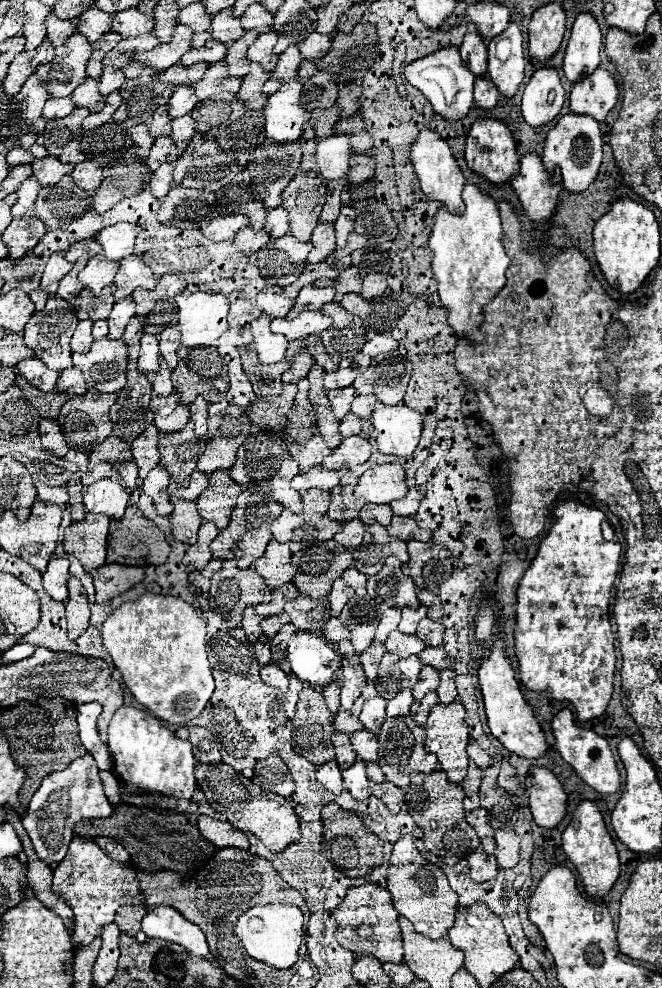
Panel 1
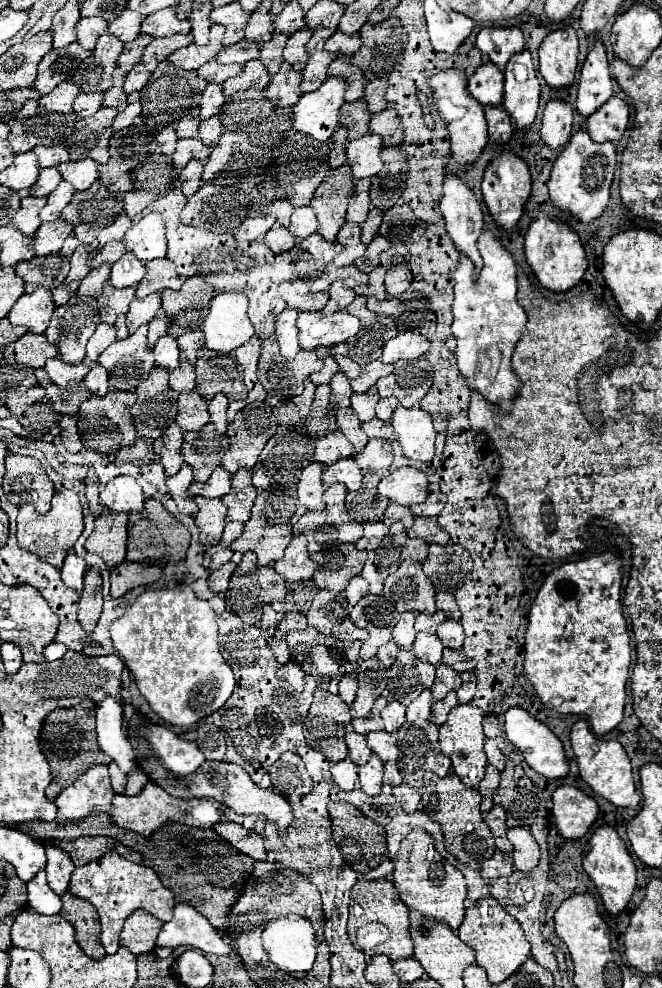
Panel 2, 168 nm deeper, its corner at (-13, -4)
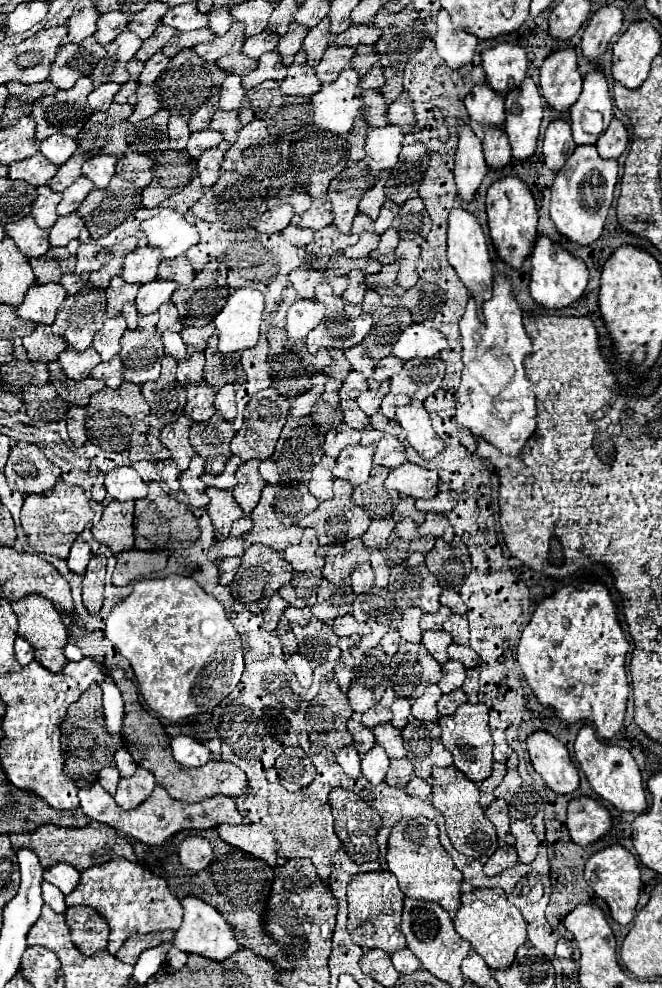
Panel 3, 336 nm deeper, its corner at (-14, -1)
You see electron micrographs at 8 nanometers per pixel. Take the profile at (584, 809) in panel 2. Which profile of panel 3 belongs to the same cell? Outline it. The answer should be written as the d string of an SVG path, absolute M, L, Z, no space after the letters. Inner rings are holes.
M574 797L568 803L568 831L574 843L588 845L610 829L610 813L592 797Z

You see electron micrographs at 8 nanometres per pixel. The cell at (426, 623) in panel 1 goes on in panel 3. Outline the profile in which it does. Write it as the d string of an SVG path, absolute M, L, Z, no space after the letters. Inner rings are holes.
M450 615L448 621L442 625L446 633L452 635L452 641L458 645L468 643L468 621L462 615Z

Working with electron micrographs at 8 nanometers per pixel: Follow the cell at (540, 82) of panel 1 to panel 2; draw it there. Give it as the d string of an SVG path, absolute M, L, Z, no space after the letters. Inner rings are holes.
M563 100L547 102L541 122L541 140L549 148L559 150L567 146L571 134L573 134L573 108Z

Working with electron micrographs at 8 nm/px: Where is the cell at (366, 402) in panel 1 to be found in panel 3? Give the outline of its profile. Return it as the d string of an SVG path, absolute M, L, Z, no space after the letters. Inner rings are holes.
M388 393L382 400L381 411L390 420L394 419L398 407L410 403L411 399L404 394Z

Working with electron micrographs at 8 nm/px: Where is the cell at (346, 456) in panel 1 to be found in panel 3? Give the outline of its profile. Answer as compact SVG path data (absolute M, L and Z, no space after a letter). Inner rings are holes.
M384 433L384 437L376 443L376 453L374 453L374 463L384 465L388 469L396 469L406 461L406 451L404 445L390 433Z

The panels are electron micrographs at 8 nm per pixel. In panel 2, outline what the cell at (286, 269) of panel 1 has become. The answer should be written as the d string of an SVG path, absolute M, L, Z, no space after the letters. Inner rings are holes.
M315 232L309 238L297 242L291 248L291 254L293 254L293 264L299 264L299 262L329 264L341 250L343 246L339 242L327 242L321 234Z

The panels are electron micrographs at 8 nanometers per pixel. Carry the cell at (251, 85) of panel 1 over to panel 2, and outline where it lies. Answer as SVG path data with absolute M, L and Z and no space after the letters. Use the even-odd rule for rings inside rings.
M283 62L279 74L275 74L269 86L265 88L267 100L271 100L277 106L293 106L303 96L301 80L303 80L301 72L293 70L289 62Z

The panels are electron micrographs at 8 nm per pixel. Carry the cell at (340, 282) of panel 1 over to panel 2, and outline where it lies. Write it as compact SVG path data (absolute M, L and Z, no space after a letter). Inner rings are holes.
M379 265L373 272L368 274L368 281L364 284L365 291L362 293L366 297L375 297L378 300L386 298L385 279L386 270Z

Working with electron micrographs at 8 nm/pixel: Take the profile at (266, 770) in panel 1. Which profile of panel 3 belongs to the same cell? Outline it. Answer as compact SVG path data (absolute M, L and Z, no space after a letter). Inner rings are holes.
M288 745L272 765L272 775L276 775L274 781L284 791L294 793L300 787L308 787L308 783L312 783L312 771L314 771L312 759L306 755L304 749L296 745Z

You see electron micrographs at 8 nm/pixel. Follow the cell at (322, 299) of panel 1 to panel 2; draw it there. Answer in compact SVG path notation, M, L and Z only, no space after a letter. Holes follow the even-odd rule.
M333 284L331 286L331 300L323 308L323 314L333 314L343 308L347 308L355 298L355 292L351 288L345 288L343 284Z

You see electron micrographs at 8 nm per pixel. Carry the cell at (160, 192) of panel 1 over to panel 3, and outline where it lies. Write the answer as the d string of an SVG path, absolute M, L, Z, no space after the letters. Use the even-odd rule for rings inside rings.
M218 147L218 149L208 149L200 155L200 159L196 161L196 173L198 173L198 179L202 181L202 187L208 189L216 183L216 179L222 175L220 171L220 161L224 157L224 151Z

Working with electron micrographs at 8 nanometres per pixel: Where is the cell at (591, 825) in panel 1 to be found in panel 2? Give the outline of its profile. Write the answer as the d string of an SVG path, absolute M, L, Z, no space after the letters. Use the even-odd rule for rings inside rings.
M601 826L599 830L595 830L595 834L591 836L583 852L583 868L587 876L593 880L607 912L611 914L623 912L631 900L633 890L637 888L637 868L635 868L633 858L627 852L625 842L619 838L619 834L611 826Z

